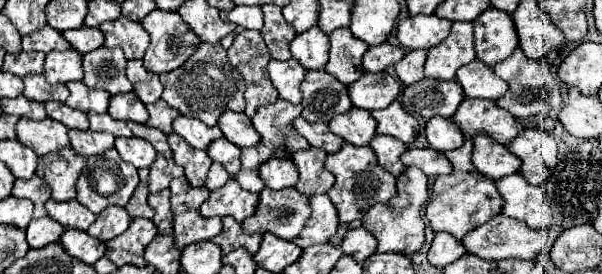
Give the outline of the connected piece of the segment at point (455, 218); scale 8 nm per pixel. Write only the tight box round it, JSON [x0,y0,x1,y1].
[427,141,503,241]

